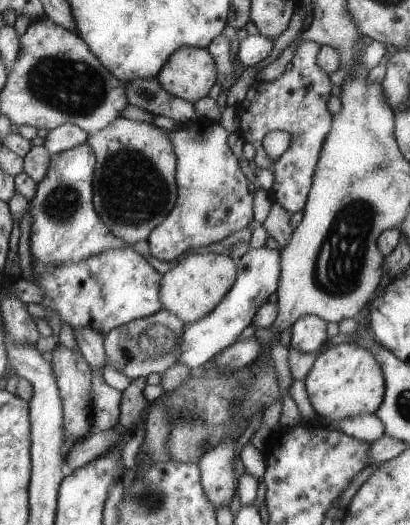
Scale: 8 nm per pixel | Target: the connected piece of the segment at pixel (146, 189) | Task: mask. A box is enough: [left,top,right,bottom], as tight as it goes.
[86,116,176,245]

